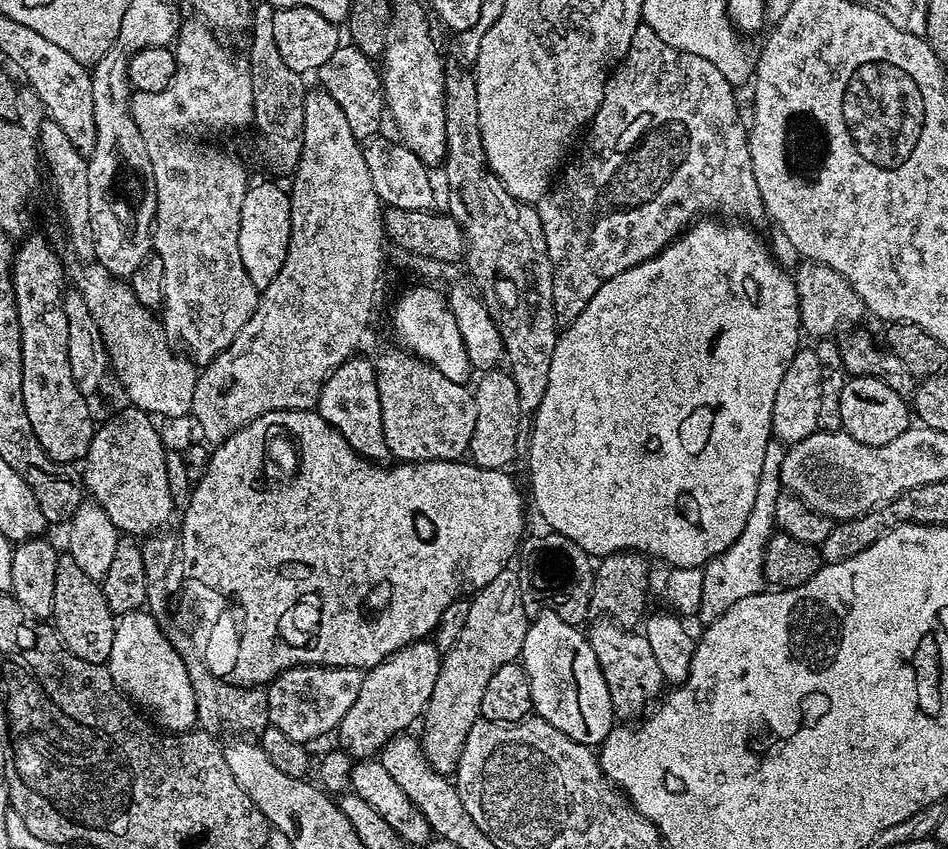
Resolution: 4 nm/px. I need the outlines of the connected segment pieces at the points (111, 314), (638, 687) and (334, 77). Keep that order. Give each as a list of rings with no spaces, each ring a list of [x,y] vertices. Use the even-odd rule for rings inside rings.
[[[92,262],[80,272],[78,291],[90,314],[94,314],[94,322],[98,322],[98,330],[108,347],[111,367],[120,371],[120,382],[128,402],[164,420],[188,416],[193,404],[197,367],[189,357],[172,354],[161,321],[157,317],[155,320],[153,309],[144,306],[133,294],[131,283],[110,275],[101,264]]]
[[[607,618],[599,622],[601,624],[587,629],[586,635],[598,658],[602,678],[606,678],[606,690],[610,690],[610,702],[615,719],[620,722],[635,721],[645,711],[644,700],[655,701],[665,691],[666,681],[662,669],[654,658],[654,650],[650,650],[650,642],[646,642],[646,638],[639,631],[613,624]]]
[[[341,43],[338,50],[328,61],[322,62],[318,70],[319,87],[342,106],[342,114],[346,114],[346,122],[350,130],[354,130],[357,141],[364,142],[375,137],[381,131],[380,123],[386,120],[386,105],[384,102],[384,81],[379,67],[374,65],[373,57],[362,54],[355,44]]]

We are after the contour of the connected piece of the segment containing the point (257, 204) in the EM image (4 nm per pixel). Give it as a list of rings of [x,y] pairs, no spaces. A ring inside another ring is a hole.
[[[253,183],[246,190],[246,198],[242,202],[242,222],[238,222],[238,251],[242,253],[242,266],[246,266],[246,274],[254,286],[263,290],[278,278],[282,270],[282,262],[286,262],[286,250],[290,246],[290,214],[292,213],[292,197],[276,184]]]

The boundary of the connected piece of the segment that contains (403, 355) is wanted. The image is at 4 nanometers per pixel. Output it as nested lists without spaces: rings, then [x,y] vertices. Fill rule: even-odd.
[[[395,347],[374,360],[382,426],[391,455],[400,462],[461,459],[472,446],[475,395],[465,385],[450,382],[430,362],[403,347]]]

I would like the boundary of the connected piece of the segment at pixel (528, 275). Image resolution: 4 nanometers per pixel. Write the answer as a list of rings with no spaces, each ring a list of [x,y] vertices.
[[[449,63],[444,70],[444,109],[446,110],[446,154],[442,171],[444,171],[444,180],[448,183],[448,208],[447,215],[458,222],[458,226],[464,231],[464,243],[466,245],[466,265],[468,272],[476,279],[475,287],[485,304],[488,305],[488,311],[492,315],[498,327],[500,327],[500,336],[504,340],[504,355],[506,357],[507,371],[512,373],[514,386],[518,386],[518,402],[520,403],[520,425],[518,426],[518,442],[516,443],[517,457],[524,458],[528,455],[528,443],[532,437],[532,417],[535,416],[542,398],[546,395],[546,382],[550,382],[550,358],[554,358],[554,346],[558,335],[558,325],[556,315],[554,314],[554,274],[552,273],[552,263],[550,262],[550,250],[546,250],[546,234],[542,234],[542,218],[539,211],[531,203],[520,201],[514,198],[506,190],[506,186],[492,172],[491,166],[486,158],[486,150],[482,150],[482,130],[478,126],[478,86],[476,77],[471,71],[463,68],[463,63]]]

